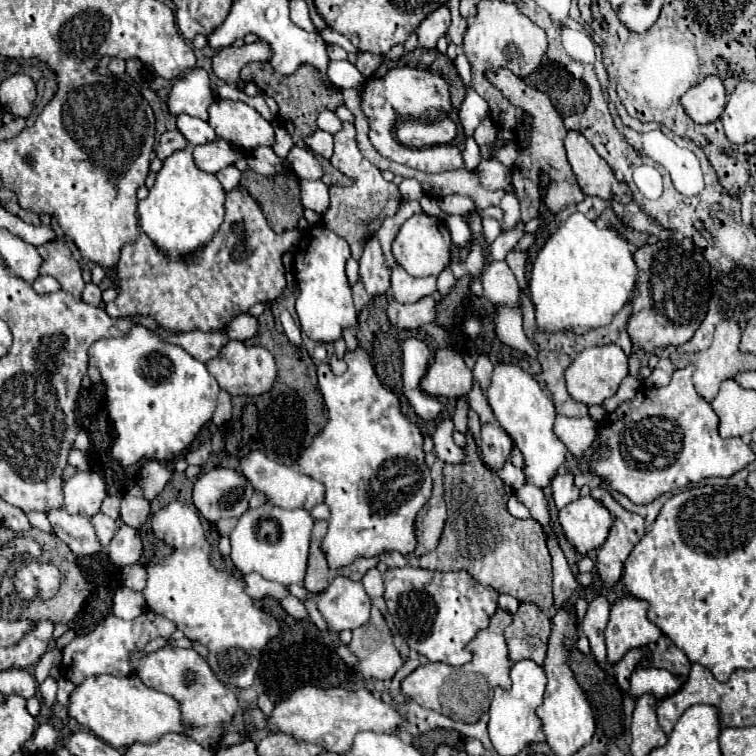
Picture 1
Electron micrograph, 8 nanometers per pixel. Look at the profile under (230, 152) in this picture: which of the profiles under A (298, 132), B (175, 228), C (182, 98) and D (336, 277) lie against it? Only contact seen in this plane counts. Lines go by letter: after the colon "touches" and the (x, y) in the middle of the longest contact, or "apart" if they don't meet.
A: apart
B: touches (196, 165)
C: apart
D: apart

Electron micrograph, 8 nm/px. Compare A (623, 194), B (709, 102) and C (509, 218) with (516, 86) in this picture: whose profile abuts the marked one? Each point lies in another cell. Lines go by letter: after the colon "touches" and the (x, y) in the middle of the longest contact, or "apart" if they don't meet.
A: touches (570, 166)
B: apart
C: touches (515, 195)

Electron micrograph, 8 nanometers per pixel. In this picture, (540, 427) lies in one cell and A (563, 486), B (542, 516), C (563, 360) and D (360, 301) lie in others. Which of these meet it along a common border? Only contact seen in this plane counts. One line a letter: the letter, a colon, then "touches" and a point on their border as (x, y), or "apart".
A: touches (555, 475)
B: touches (534, 485)
C: touches (547, 393)
D: apart

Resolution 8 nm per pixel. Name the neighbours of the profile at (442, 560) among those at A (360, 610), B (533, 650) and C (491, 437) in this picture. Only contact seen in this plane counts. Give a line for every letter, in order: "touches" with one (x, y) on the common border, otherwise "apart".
A: apart
B: touches (537, 607)
C: touches (482, 461)

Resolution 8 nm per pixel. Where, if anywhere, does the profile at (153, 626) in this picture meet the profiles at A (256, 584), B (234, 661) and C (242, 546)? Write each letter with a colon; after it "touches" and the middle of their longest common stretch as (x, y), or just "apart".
A: apart
B: touches (162, 616)
C: apart

